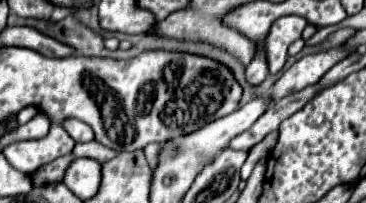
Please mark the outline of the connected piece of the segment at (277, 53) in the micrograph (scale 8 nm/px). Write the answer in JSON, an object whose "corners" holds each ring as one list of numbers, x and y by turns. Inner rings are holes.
{"corners":[[282,17,276,19,276,23,272,25,268,39,266,39,266,53,268,53,268,65,270,65,270,73,278,73,286,61,286,49,290,43,294,43,296,39,302,37,304,27,308,25,308,21,304,17]]}

